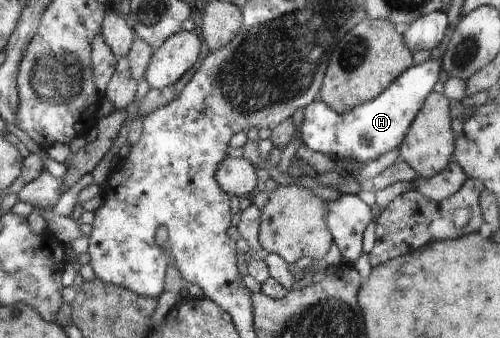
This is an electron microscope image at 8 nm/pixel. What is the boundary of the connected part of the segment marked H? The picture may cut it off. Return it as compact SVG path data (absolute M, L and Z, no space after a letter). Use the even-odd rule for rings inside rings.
M428 59L407 68L382 94L345 113L337 113L322 100L312 103L304 110L301 140L310 150L326 154L339 168L363 166L386 152L398 150L426 97L439 82L442 66L442 60Z

